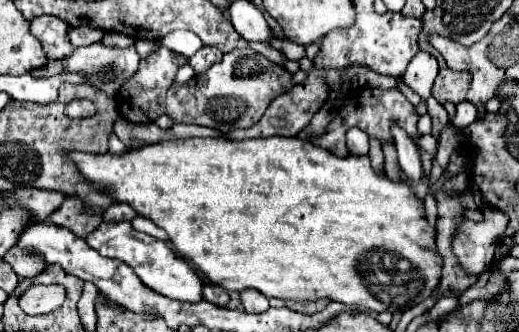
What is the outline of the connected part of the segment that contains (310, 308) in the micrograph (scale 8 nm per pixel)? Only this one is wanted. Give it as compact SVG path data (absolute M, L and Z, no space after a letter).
M286 301L286 307L304 315L314 315L322 311L328 305L328 301L308 301L308 303L298 303L298 301Z

